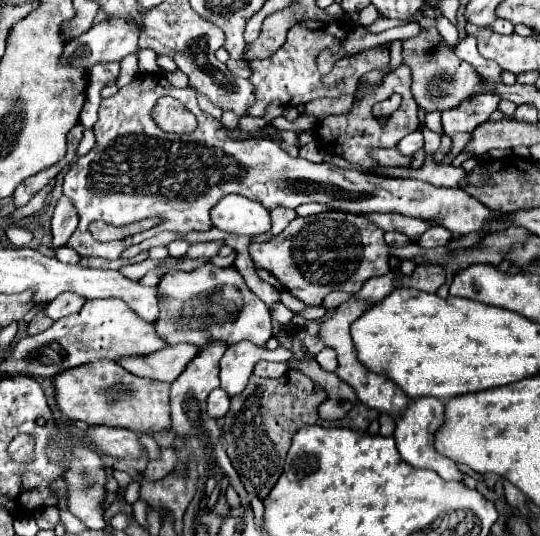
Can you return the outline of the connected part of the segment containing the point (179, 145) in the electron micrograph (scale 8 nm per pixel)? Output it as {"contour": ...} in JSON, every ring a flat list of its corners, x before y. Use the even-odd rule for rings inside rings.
{"contour":[[143,73,143,75,135,77,133,83,125,85,123,89,119,89,113,97,101,101,101,105,99,105,99,119,97,119,97,123,95,123,95,127,93,127,97,143,95,143,95,147,93,147,87,155,83,155,83,157,77,159,77,163,75,163,75,165,69,169,69,173,65,175,65,185,63,185,65,195,73,201,75,209,77,209,77,215,79,215,79,225,77,225,77,229,73,231,73,235,69,237,67,247,75,249,81,257,93,257,93,255,95,255,95,257,105,257,105,259,119,259,123,247,133,245,133,243,141,243,143,239,149,239,149,237,153,237,153,235,157,235,157,233,161,233,161,231,179,231,179,233,183,233,183,231,207,231,207,229,211,229,211,223,209,223,209,209,211,209,223,195,227,195,227,193,239,193,239,195,243,195,243,197,249,197,249,199,253,199,253,201,259,201,259,203,265,205,267,209,273,209,273,207,293,207,293,209,295,209,295,207,301,205,301,203,321,203,321,205,327,205,327,207,331,207,331,209,337,209,337,211,343,209,343,211,349,211,349,213,375,213,375,211,377,211,377,213,389,213,389,211,391,211,391,213,403,213,403,215,409,215,409,217,429,219,429,223,447,227,449,231,455,231,455,233,461,233,461,235,479,231,479,223,483,223,483,219,495,219,495,215,501,215,499,211,491,211,489,207,483,207,483,203,479,203,477,199,473,199,471,195,467,195,463,189,443,189,443,187,433,187,433,185,429,185,429,183,425,183,425,181,417,181,417,179,397,179,397,177,381,177,381,175,375,175,375,173,371,175,371,173,363,173,363,171,349,171,349,169,333,167,333,165,329,165,329,163,319,163,319,165,315,165,315,163,311,163,311,161,307,161,307,159,303,159,303,157,291,157,287,151,283,151,283,149,281,149,275,141,271,141,271,139,241,139,241,141,235,141,235,139,231,139,231,137,227,135,227,131,223,129,223,125,221,125,215,117,211,117,211,115,207,115,205,111,201,111,199,105,197,105,197,111,191,111,191,113,197,117,197,129,195,129,193,133,189,133,189,135,175,135,175,133,165,133,165,131,161,131,159,125,153,121,153,115,151,115,151,113,153,113,153,107,157,105,157,99,163,97,163,95,173,95,173,97,179,97,179,101,185,101,185,93,187,93,187,91,173,87,173,85,167,81,167,77,165,77,163,73,155,73,155,75,151,75,151,73],[149,217,157,217,157,219,161,219,161,223,155,225,155,227,149,229,149,231,143,231,143,233,139,233,139,235,133,235,133,237,127,237,127,239,119,241,119,245,115,245,115,243,99,243,99,241,95,241,95,239,91,237,91,233,89,233,89,229,87,229,89,223,95,221,95,219,101,219,101,221,105,221,105,223,109,223,109,225,117,225,117,227,119,227,119,225,127,225,127,223,141,221,141,219,149,219]]}

